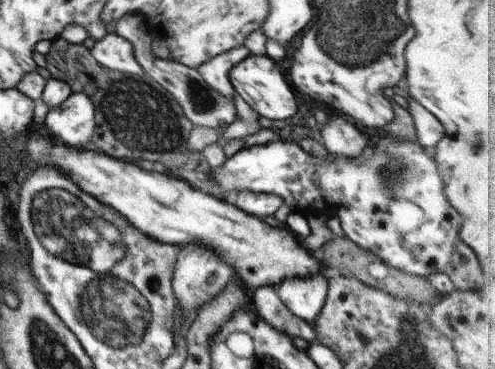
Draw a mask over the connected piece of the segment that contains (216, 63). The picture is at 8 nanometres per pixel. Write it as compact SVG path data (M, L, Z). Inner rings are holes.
M245 46L233 47L231 52L223 52L223 54L211 58L209 62L200 64L196 69L208 86L211 86L209 89L215 88L215 91L233 101L234 86L229 80L229 70L237 63L245 60L249 54L251 54L251 50Z

